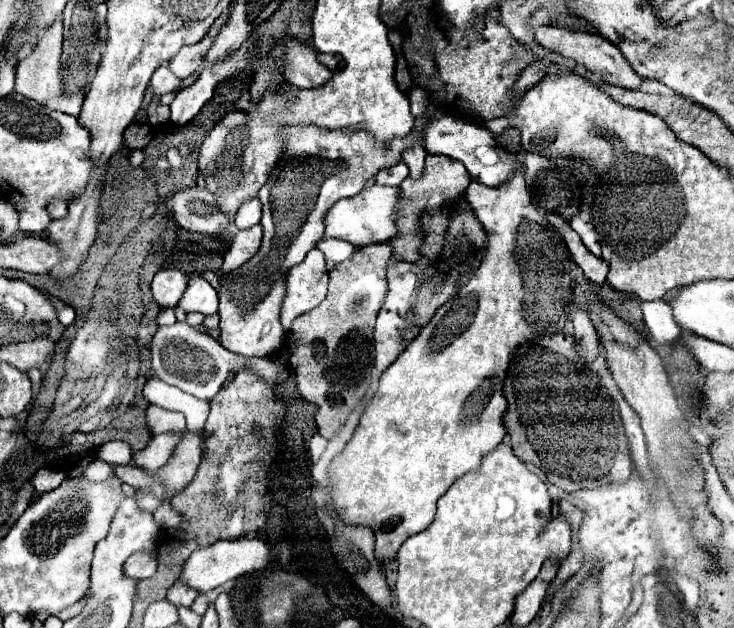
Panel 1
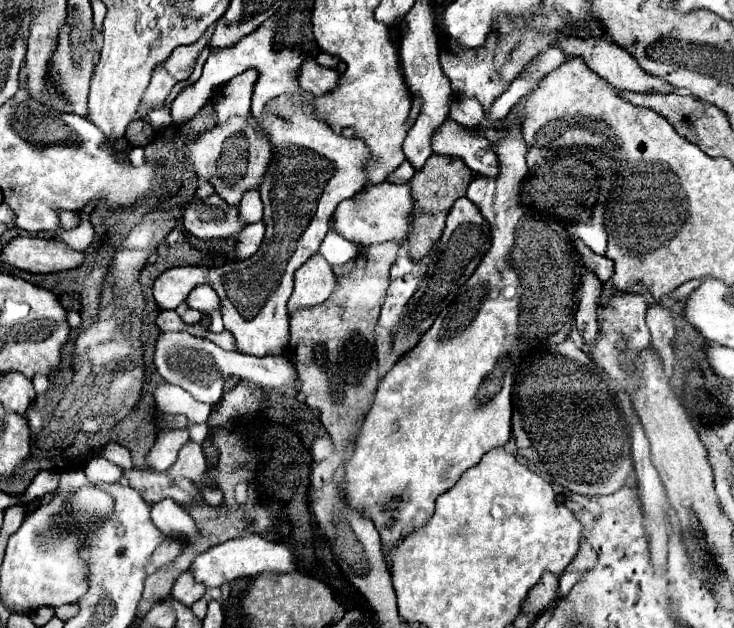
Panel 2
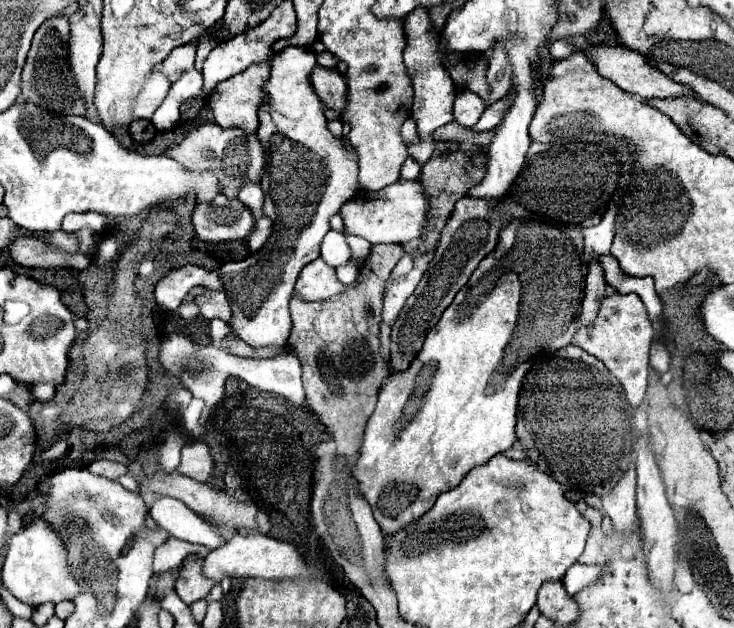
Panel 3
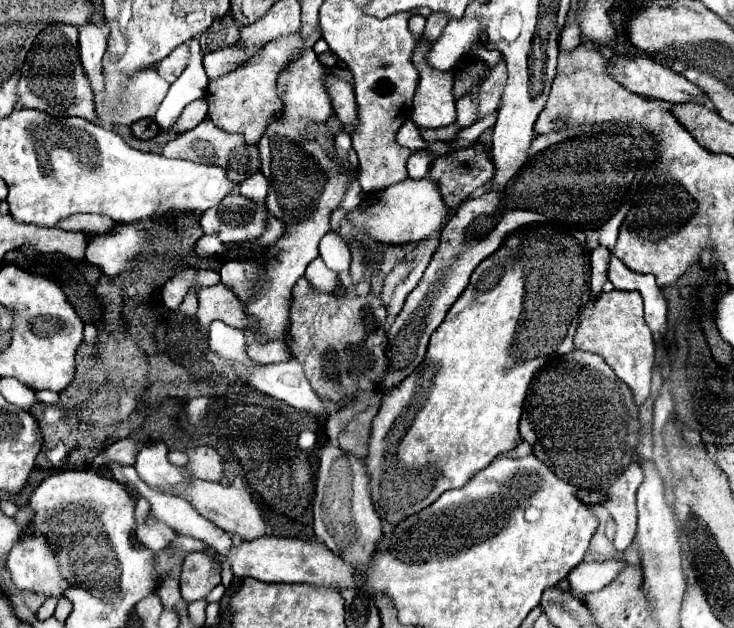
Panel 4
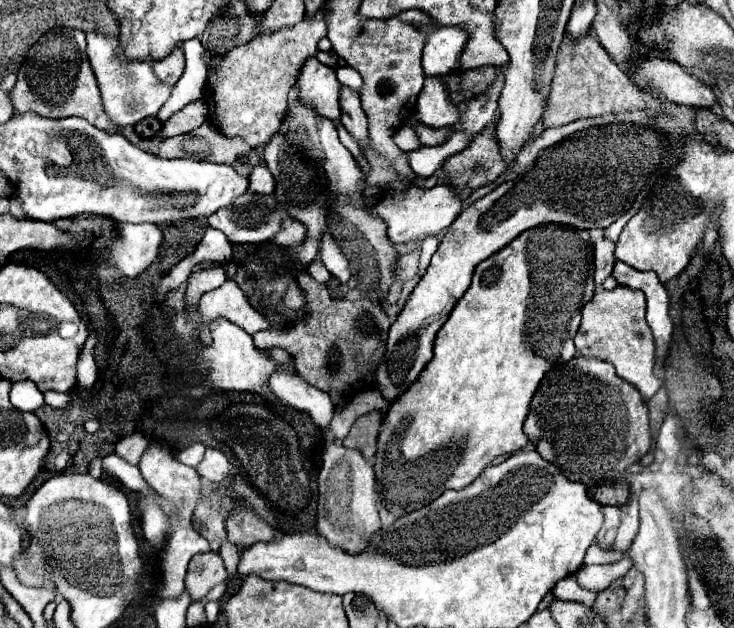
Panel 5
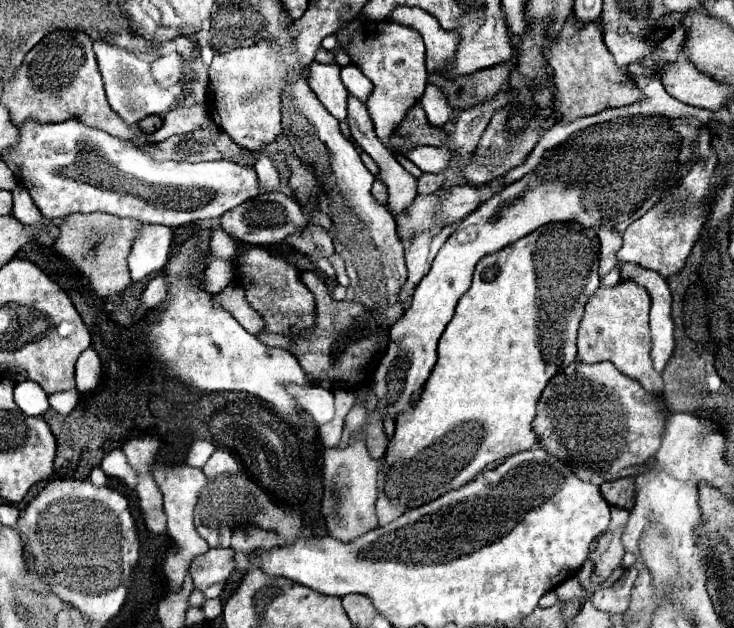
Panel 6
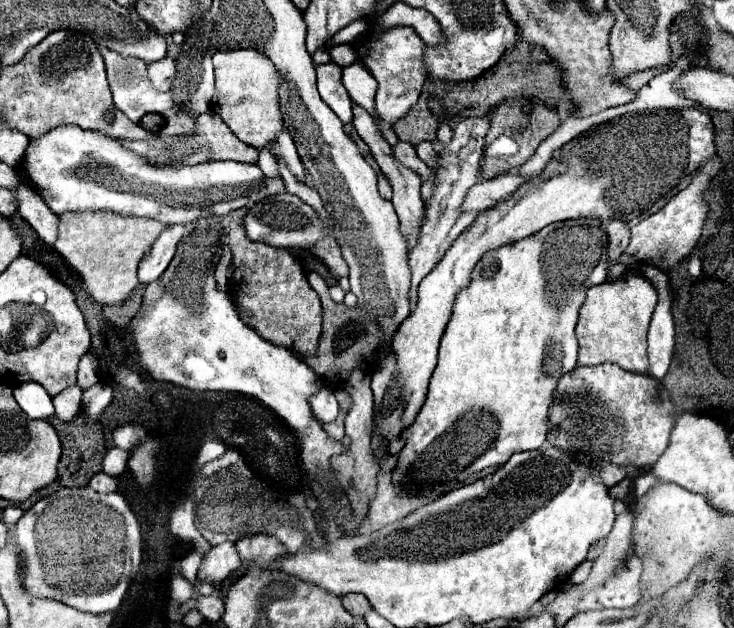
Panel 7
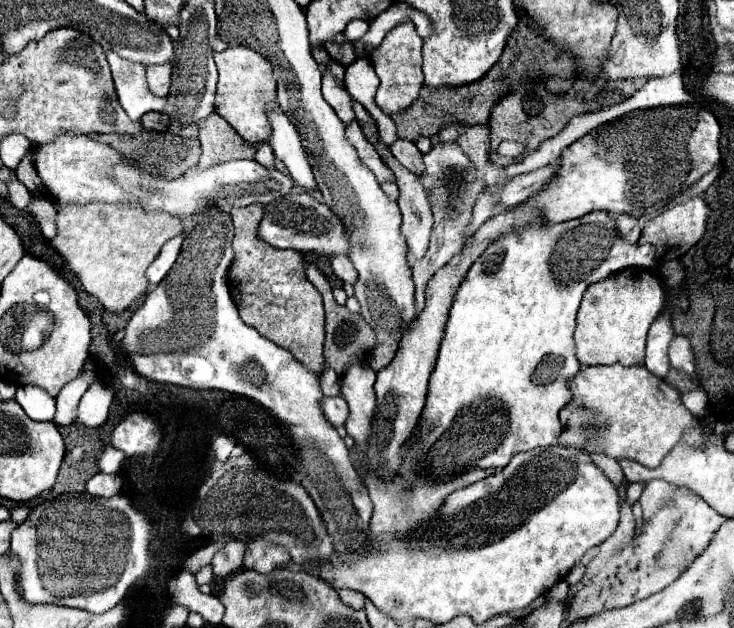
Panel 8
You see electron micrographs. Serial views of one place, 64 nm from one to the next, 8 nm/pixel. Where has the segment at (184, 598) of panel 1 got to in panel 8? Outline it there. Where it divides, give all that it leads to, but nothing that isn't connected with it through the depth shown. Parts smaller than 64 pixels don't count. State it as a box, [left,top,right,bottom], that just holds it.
[212,540,246,578]

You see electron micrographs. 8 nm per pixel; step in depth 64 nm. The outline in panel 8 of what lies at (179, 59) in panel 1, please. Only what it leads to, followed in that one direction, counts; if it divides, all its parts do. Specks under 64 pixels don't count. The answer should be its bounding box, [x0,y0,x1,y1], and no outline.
[146,64,172,96]

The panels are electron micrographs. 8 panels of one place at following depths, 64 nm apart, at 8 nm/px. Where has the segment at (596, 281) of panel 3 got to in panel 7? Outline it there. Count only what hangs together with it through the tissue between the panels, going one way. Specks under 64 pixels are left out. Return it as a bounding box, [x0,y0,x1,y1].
[606,220,630,260]

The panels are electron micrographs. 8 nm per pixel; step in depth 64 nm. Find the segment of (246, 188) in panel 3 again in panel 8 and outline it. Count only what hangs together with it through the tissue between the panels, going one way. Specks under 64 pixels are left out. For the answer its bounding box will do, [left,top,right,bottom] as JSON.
[254,142,276,168]

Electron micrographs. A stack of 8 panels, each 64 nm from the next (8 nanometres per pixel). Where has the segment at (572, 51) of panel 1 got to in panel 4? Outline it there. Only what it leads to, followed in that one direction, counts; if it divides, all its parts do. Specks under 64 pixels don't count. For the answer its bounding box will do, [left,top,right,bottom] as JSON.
[610,56,708,104]

